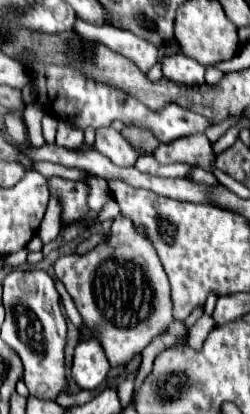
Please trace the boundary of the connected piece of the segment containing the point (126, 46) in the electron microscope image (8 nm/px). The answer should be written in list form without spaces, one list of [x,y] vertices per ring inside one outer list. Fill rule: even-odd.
[[[78,17],[74,30],[82,38],[98,40],[104,46],[108,46],[112,52],[122,54],[124,58],[132,60],[142,72],[148,72],[158,60],[158,50],[152,44],[148,44],[148,40],[134,36],[126,30],[116,30],[112,26],[95,26]]]

